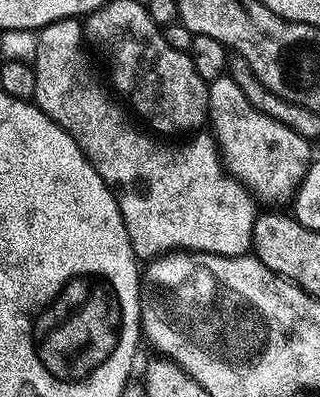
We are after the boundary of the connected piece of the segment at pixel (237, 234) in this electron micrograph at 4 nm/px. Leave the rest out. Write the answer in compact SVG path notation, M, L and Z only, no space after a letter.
M77 19L57 20L37 29L37 33L36 54L32 61L36 74L33 103L37 104L44 114L48 114L48 118L52 118L56 126L63 128L74 139L76 146L80 146L80 150L96 170L96 174L100 174L100 178L104 178L104 182L112 190L120 206L120 214L124 218L124 226L128 230L128 238L135 256L153 258L173 250L207 252L221 256L247 255L254 242L256 200L241 182L231 178L223 168L213 135L195 135L187 139L190 140L187 144L178 144L175 148L153 140L158 139L153 135L145 136L126 117L127 109L122 109L106 93L105 86L98 81L98 76L86 57L83 25Z

